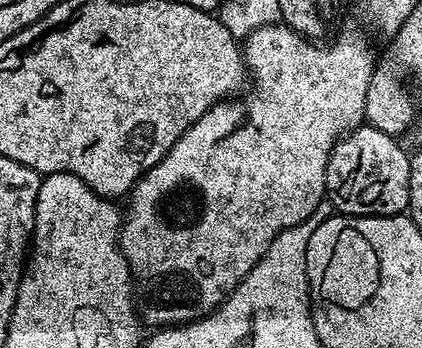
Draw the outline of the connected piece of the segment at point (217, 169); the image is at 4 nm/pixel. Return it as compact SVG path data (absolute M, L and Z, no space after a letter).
M283 23L256 29L249 37L243 38L242 52L247 72L250 74L250 88L239 99L225 99L210 107L210 111L206 111L202 119L195 121L184 132L182 139L178 139L178 143L170 147L170 151L166 151L164 158L154 167L150 167L150 171L132 186L130 196L127 198L128 209L126 205L120 227L120 250L128 260L128 266L132 268L134 293L138 298L138 313L147 324L149 321L152 327L186 325L189 321L197 321L199 317L213 313L232 289L238 287L238 283L242 283L242 279L252 270L254 263L262 259L262 255L270 247L270 243L274 243L279 233L310 219L310 215L314 215L314 211L325 200L324 184L328 157L344 134L365 124L366 90L370 87L370 75L374 68L372 49L368 46L362 30L344 29L337 41L331 41L327 43L310 41Z

